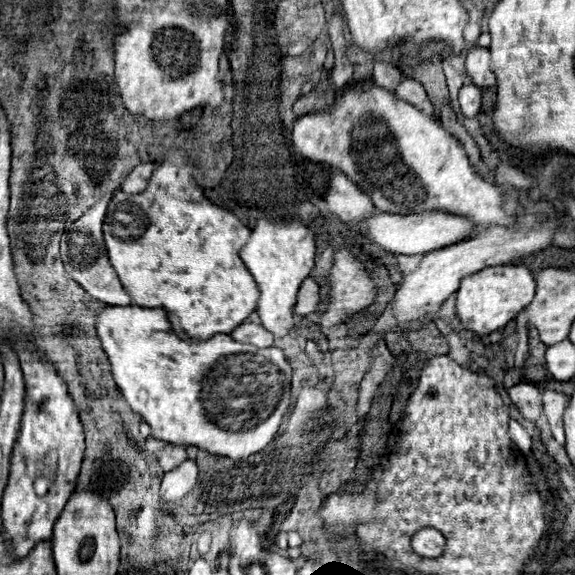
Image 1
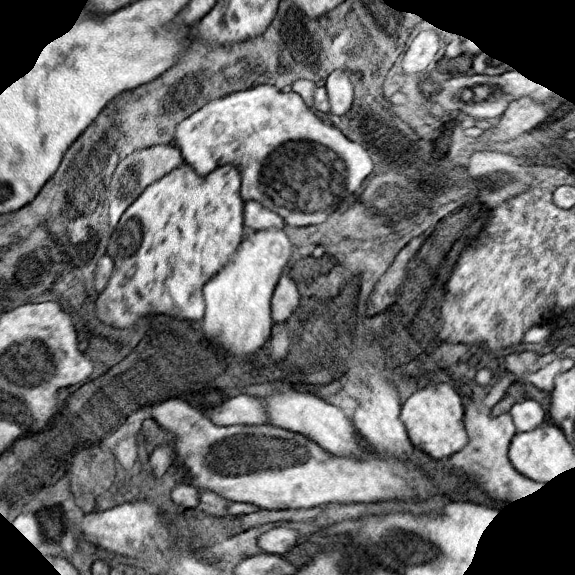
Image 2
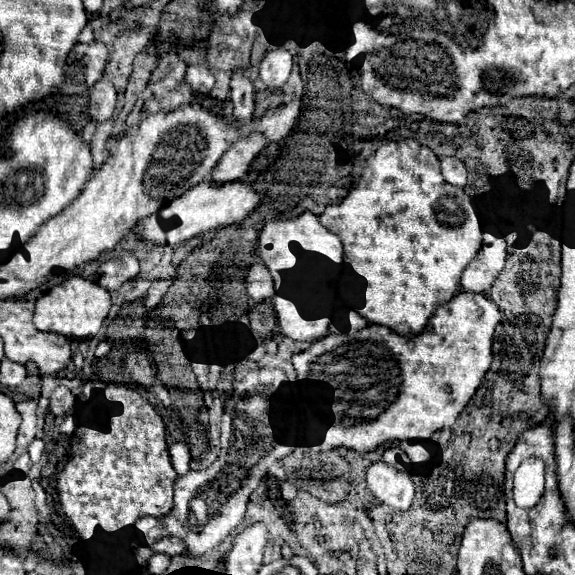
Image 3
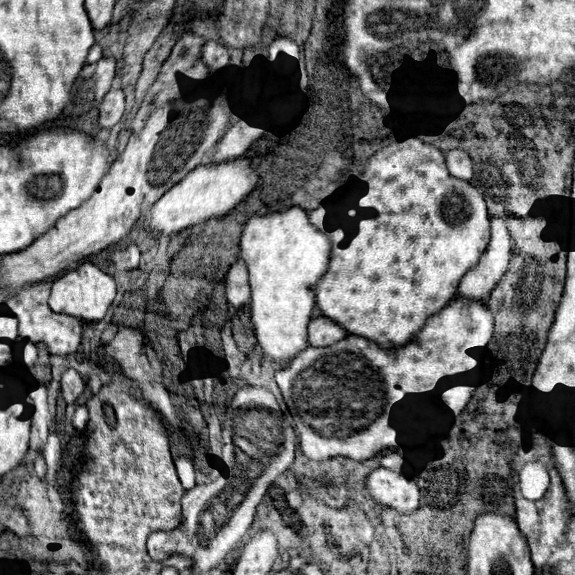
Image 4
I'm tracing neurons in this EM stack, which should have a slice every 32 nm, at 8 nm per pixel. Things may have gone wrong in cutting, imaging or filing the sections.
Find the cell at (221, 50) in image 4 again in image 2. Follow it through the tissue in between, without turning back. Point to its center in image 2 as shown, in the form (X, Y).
(185, 494)

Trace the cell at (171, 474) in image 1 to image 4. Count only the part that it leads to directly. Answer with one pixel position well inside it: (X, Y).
(386, 488)

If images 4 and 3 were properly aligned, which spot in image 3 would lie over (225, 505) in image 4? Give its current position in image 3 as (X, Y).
(219, 492)

